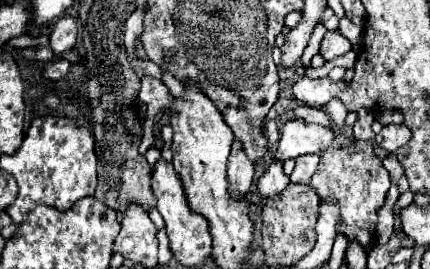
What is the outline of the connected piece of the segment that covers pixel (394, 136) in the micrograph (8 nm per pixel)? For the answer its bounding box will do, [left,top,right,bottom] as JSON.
[376,125,412,153]

